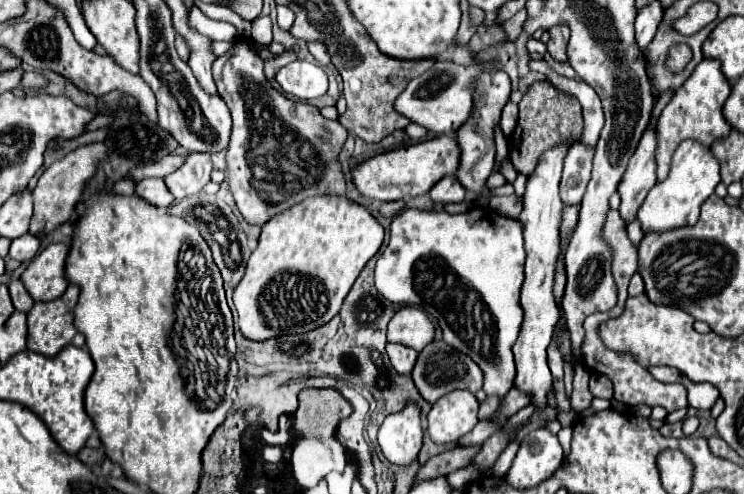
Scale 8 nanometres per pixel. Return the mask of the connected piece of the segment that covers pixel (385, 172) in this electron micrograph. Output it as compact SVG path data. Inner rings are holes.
M440 135L410 147L400 147L400 149L370 157L368 161L360 163L352 171L352 181L360 195L384 203L384 201L404 199L404 195L410 195L410 197L424 195L444 175L454 175L456 169L458 169L458 143L454 143L454 137Z

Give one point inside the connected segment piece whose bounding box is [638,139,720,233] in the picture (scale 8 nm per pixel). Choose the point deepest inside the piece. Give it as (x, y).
(695, 172)

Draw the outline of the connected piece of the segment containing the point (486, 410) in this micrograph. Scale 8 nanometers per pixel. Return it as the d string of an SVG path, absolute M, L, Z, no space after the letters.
M496 395L486 397L486 401L482 401L482 403L480 403L478 419L480 419L480 421L484 421L484 419L492 419L492 417L496 415L496 411L498 411L500 403L502 403L502 399L500 399L500 397L496 397Z

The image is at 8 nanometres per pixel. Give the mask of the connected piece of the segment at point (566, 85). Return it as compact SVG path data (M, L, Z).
M544 59L542 61L530 61L530 69L538 71L542 75L546 75L546 79L550 83L554 83L554 87L560 93L572 95L580 101L582 105L582 113L584 113L584 133L582 133L582 143L586 145L596 145L598 135L604 127L604 113L602 113L602 103L600 97L596 95L596 91L584 83L584 81L574 81L568 77L558 75Z

